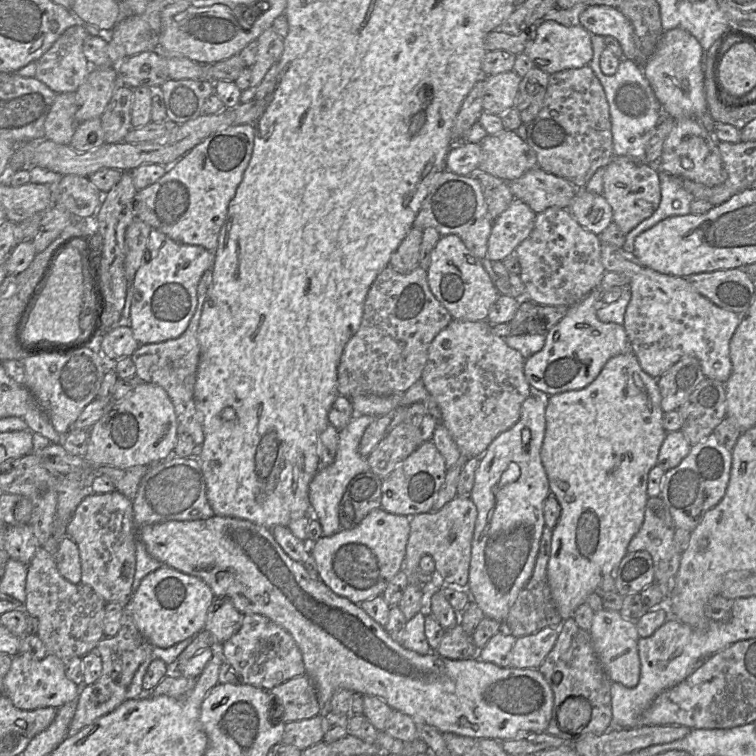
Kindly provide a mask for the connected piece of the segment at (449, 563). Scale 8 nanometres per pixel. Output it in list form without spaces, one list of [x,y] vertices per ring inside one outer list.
[[[455,497],[437,511],[407,516],[410,517],[410,533],[402,571],[405,572],[409,583],[413,583],[415,573],[420,570],[421,558],[430,555],[435,562],[438,580],[466,589],[477,514],[477,508],[470,498]]]

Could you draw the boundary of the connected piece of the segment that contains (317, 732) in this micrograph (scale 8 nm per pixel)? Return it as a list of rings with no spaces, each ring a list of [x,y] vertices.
[[[323,713],[310,719],[285,724],[282,743],[293,745],[301,751],[323,741]]]

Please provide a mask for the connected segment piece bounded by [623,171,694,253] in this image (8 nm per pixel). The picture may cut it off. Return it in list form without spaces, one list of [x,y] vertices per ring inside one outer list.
[[[658,171],[658,174],[661,188],[659,207],[650,217],[643,220],[626,235],[623,248],[627,252],[633,253],[636,237],[659,221],[671,216],[682,216],[691,213],[690,204],[694,197],[683,187],[683,178],[672,176],[663,171]]]

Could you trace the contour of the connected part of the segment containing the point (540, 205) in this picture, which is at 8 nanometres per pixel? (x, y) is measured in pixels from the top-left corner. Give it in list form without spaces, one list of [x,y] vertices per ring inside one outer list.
[[[540,167],[527,171],[509,185],[514,197],[525,202],[536,214],[552,207],[568,209],[577,192],[568,180]]]

